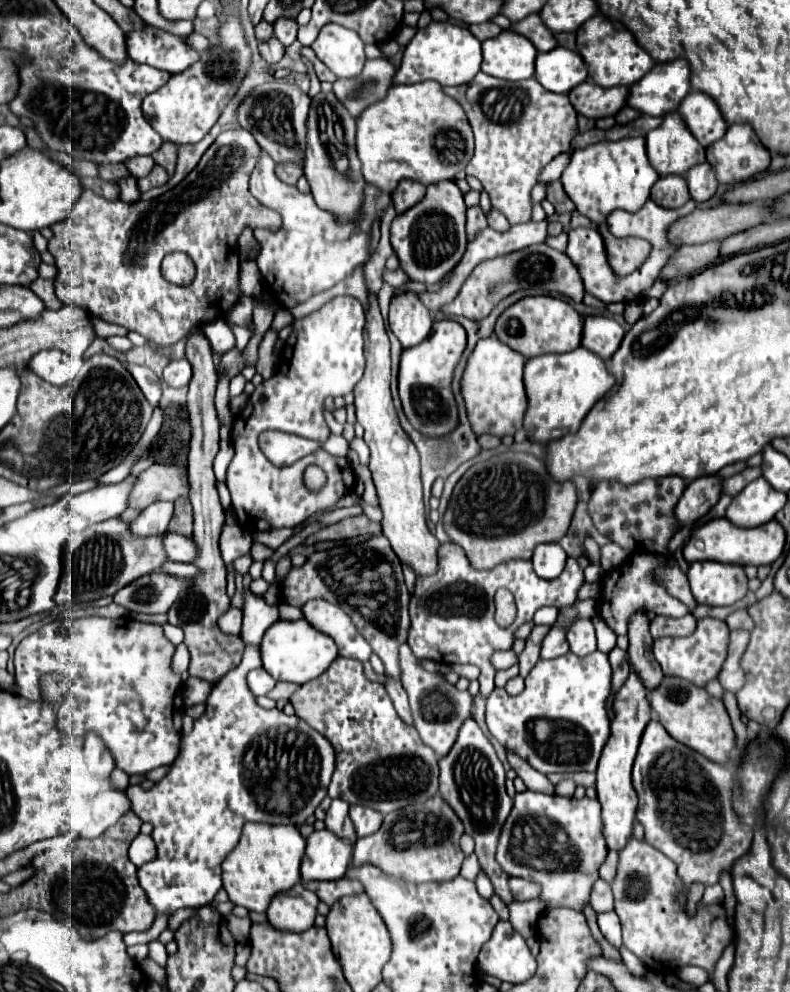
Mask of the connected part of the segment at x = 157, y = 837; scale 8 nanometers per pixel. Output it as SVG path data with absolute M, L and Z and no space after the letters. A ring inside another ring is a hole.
M246 644L240 666L214 684L206 702L206 712L194 722L194 730L182 736L182 752L170 772L150 790L144 790L142 786L128 786L124 790L132 812L136 812L142 822L150 822L154 826L152 840L156 842L158 856L154 862L138 868L138 880L158 914L174 914L188 906L202 908L214 900L216 892L222 888L220 864L238 844L246 822L300 826L314 814L328 794L326 788L334 772L334 748L330 748L330 742L304 720L300 722L298 716L258 706L246 684L246 674L258 666L262 666L260 646Z

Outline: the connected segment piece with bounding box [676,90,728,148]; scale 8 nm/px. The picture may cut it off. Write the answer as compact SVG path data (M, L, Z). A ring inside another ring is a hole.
M698 90L688 92L686 100L680 102L676 112L682 116L692 136L704 148L726 134L726 128L728 128L726 120L722 118L718 106L704 92L698 92Z

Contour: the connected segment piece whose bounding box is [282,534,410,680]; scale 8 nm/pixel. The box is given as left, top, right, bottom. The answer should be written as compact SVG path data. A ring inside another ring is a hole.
M384 534L358 544L342 544L332 550L314 552L302 568L292 568L282 584L282 602L302 608L312 598L324 598L338 604L352 618L372 650L382 658L386 674L400 680L398 646L406 642L406 632L410 628L410 594L404 584L400 560Z

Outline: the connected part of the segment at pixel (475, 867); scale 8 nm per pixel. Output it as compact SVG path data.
M472 854L472 856L468 856L468 858L464 860L462 870L460 870L460 876L464 876L466 880L474 880L474 878L478 876L478 872L480 872L480 864L478 864L476 856Z

